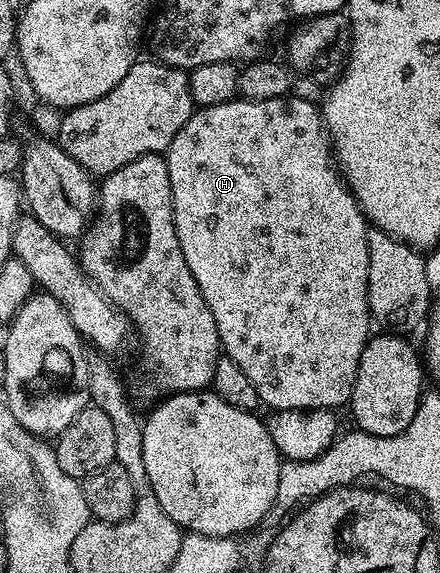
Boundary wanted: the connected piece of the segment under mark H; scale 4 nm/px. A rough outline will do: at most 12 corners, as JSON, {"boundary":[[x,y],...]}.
{"boundary":[[319,106],[193,110],[182,257],[272,411],[340,409],[368,232]]}

